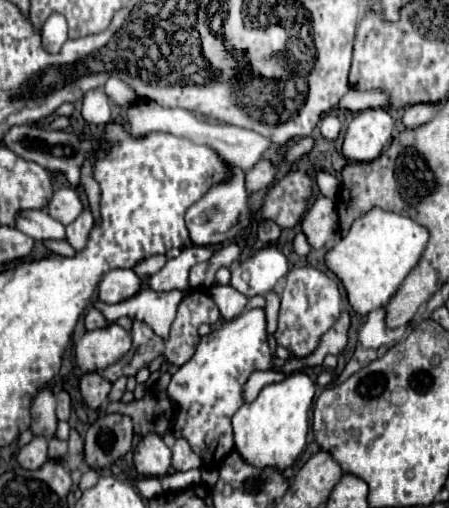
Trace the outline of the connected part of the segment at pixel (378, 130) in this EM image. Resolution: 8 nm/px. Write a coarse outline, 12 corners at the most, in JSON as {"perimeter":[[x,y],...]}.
{"perimeter":[[385,108],[359,112],[343,138],[351,162],[375,160],[393,132]]}

